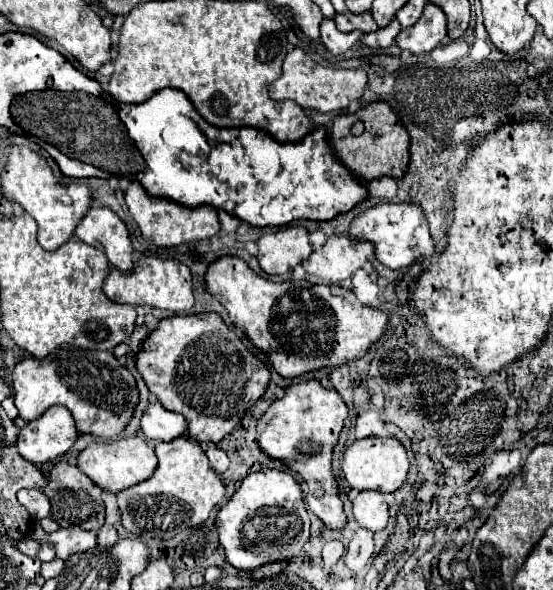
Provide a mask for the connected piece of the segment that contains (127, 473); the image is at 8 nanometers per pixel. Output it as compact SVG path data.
M132 436L132 438L122 438L122 440L110 440L104 444L92 442L84 452L80 452L78 456L78 468L102 490L118 494L120 490L134 486L138 482L148 480L154 470L156 470L158 462L156 462L156 454L154 450L140 438L140 436Z

